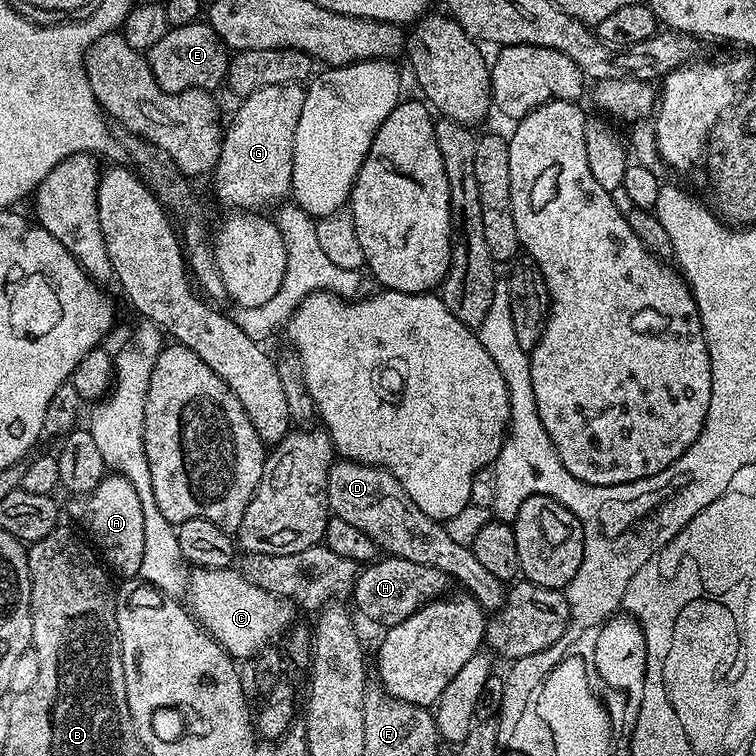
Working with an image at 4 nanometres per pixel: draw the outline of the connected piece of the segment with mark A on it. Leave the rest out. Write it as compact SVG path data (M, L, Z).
M108 474L93 492L83 497L83 500L80 520L84 523L85 530L92 535L91 543L98 549L103 563L113 573L116 571L120 578L139 577L146 537L142 502L138 502L138 490L134 490L134 486L130 486L130 482L126 482L124 476Z

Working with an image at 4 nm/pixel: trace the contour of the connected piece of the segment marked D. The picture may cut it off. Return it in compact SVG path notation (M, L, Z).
M343 458L329 464L328 510L332 516L342 518L342 522L350 522L350 526L362 530L362 534L374 541L381 553L397 556L406 562L418 562L422 566L434 566L453 581L458 580L465 587L463 589L478 601L485 613L499 613L507 600L505 581L494 577L475 558L469 545L451 538L441 521L422 514L422 510L414 506L410 494L406 494L398 478L394 478L394 474L384 468Z

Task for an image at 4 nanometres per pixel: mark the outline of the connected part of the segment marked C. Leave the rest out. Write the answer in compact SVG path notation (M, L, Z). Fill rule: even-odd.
M193 567L186 576L186 607L197 624L212 639L223 646L224 651L237 661L255 658L273 642L285 635L293 623L291 600L273 596L262 586L250 582L243 572L235 567L198 568Z

